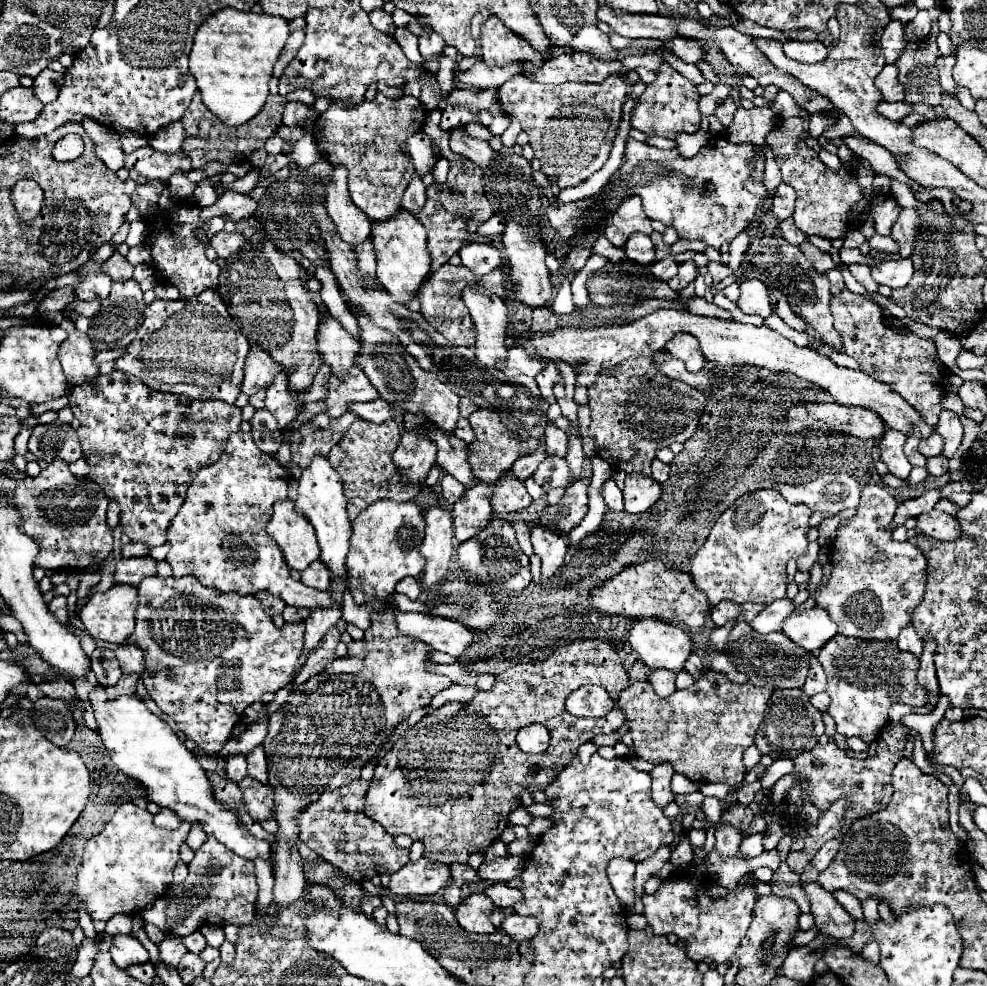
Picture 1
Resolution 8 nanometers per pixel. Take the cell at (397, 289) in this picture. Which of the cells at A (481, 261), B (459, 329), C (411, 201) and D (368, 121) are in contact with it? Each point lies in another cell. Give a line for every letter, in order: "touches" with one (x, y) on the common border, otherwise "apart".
A: apart
B: touches (422, 283)
C: touches (408, 210)
D: touches (387, 218)

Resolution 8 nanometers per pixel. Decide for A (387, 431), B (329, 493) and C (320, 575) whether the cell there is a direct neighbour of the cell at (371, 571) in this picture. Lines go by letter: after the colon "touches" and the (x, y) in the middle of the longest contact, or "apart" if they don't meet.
A: touches (390, 498)
B: touches (348, 551)
C: apart

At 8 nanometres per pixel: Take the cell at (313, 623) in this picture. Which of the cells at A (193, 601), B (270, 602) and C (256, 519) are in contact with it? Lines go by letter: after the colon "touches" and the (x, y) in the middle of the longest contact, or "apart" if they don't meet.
A: touches (303, 644)
B: apart
C: touches (322, 607)

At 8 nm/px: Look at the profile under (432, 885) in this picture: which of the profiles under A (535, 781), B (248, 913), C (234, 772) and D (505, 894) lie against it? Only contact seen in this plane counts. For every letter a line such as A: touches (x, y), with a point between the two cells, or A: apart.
A: touches (436, 861)
B: apart
C: apart
D: apart

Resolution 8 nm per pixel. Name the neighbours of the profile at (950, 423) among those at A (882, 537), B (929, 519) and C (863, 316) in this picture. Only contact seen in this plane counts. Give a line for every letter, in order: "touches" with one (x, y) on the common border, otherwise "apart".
A: apart
B: apart
C: touches (938, 418)

